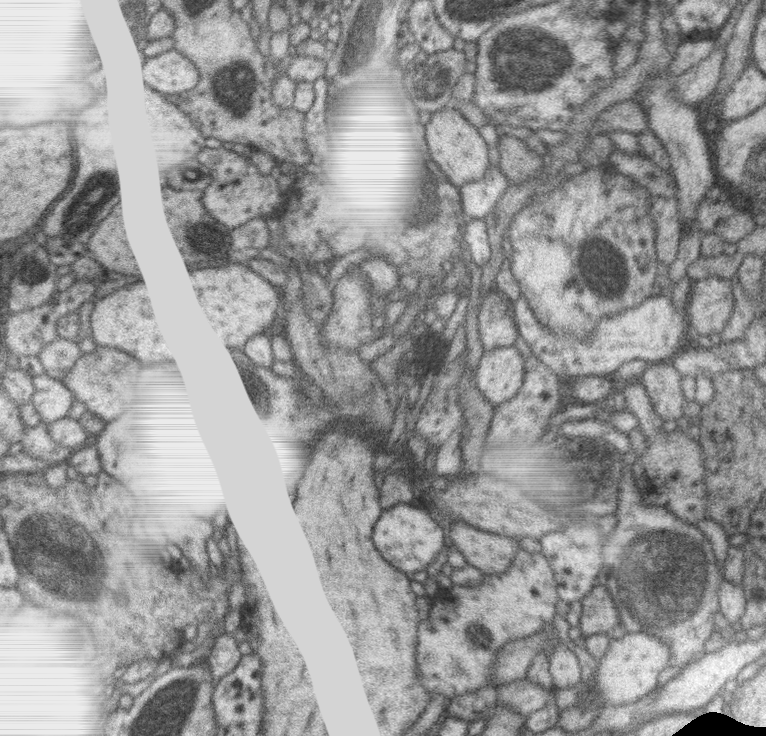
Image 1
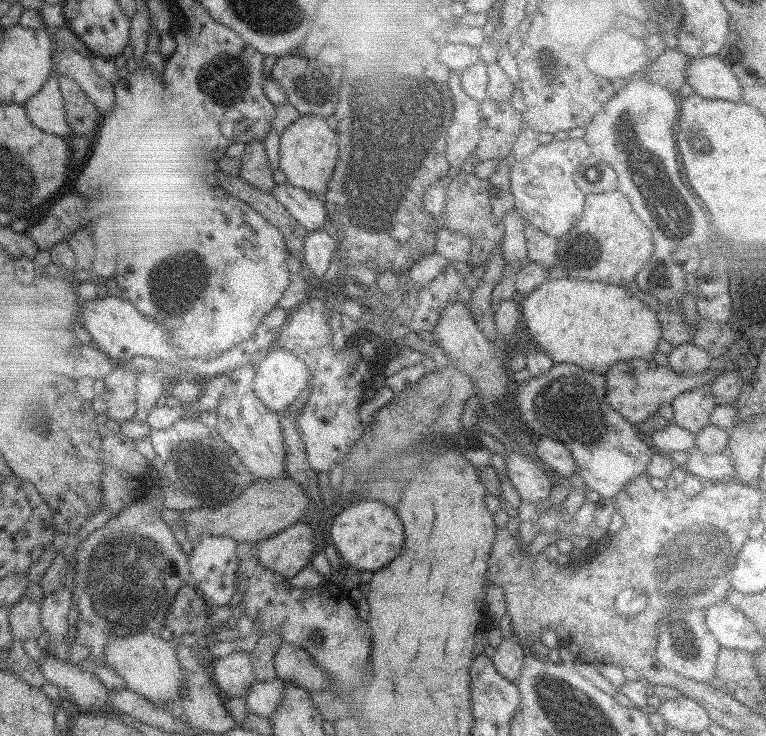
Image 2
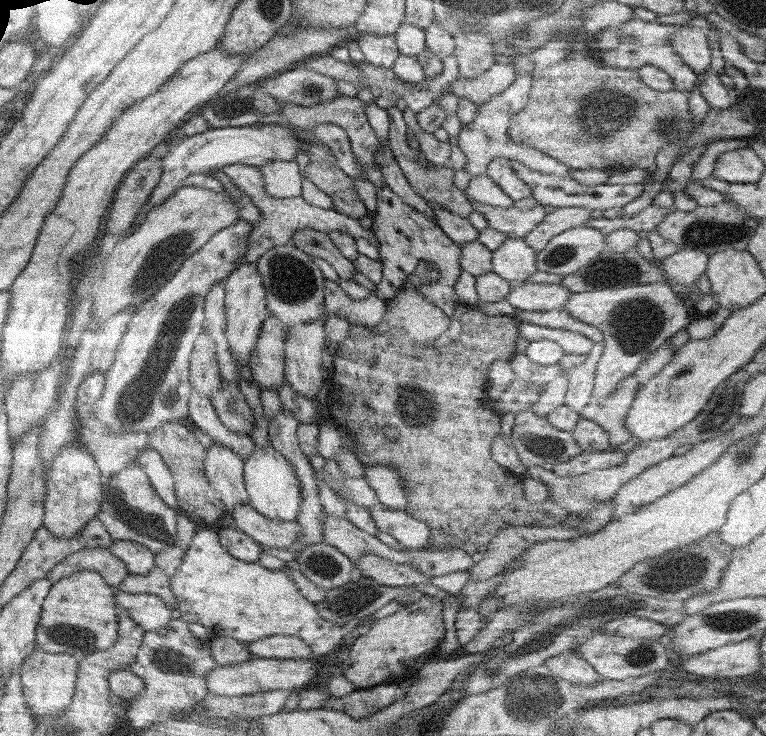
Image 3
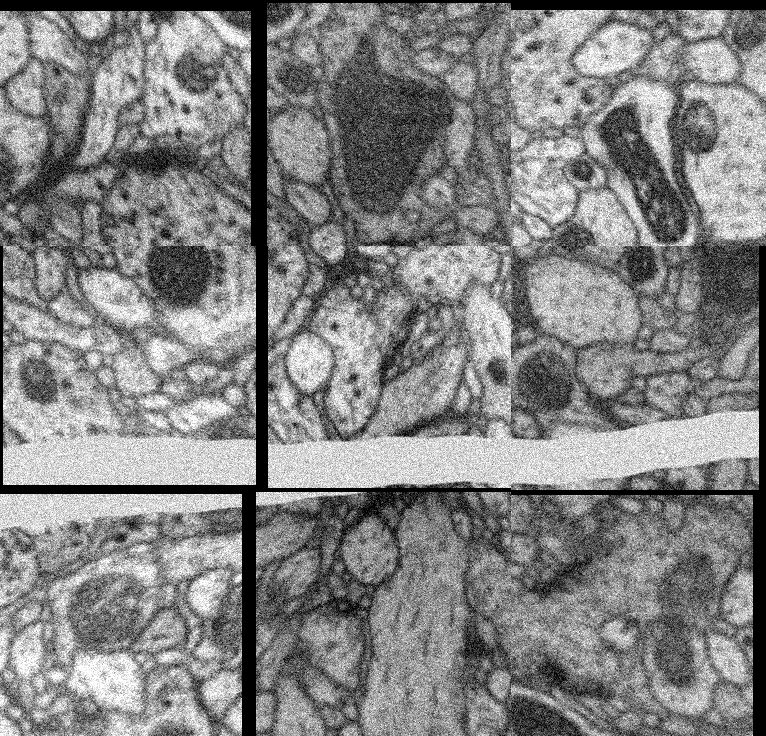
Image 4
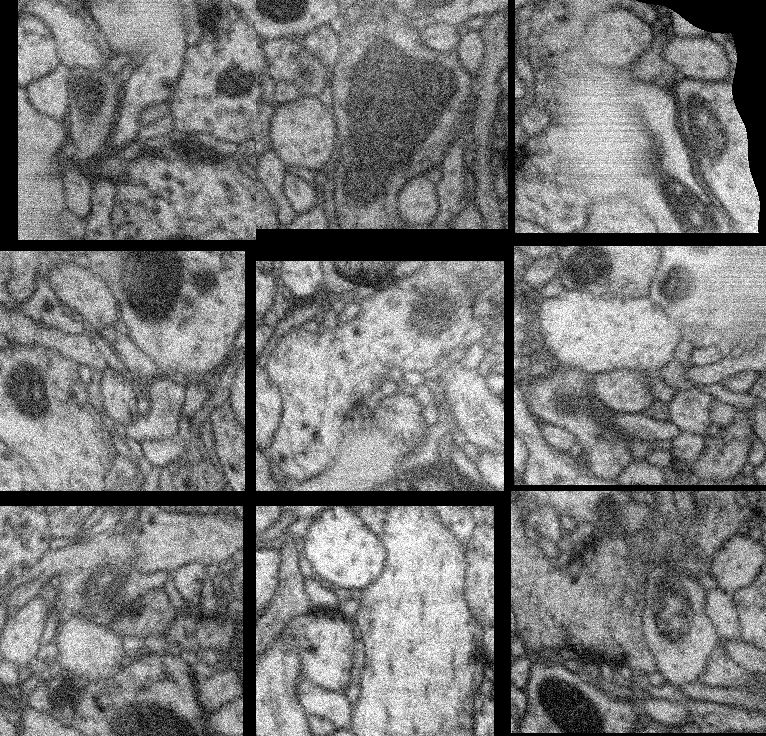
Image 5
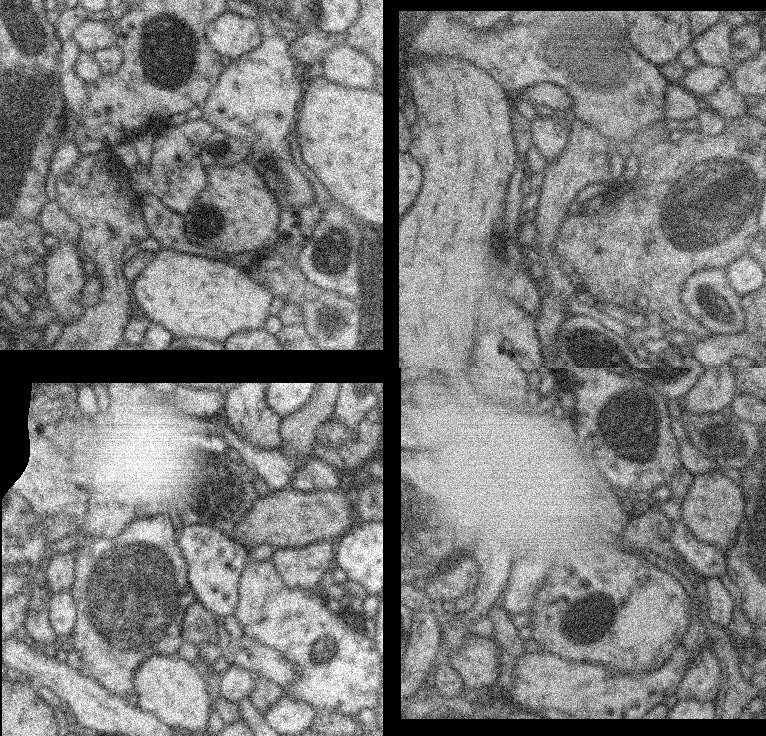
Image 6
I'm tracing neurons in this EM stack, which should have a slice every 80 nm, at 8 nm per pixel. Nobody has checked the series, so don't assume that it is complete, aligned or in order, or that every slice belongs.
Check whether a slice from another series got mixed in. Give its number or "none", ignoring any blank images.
3

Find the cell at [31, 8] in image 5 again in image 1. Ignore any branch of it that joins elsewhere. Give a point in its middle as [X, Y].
[695, 85]

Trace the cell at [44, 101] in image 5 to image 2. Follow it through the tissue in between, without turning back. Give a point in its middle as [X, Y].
[46, 111]

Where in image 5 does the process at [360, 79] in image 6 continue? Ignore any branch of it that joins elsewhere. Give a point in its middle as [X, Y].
[700, 58]

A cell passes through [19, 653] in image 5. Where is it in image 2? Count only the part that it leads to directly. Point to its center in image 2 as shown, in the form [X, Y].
[54, 610]

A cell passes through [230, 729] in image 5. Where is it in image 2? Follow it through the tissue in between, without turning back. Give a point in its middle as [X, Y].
[263, 699]

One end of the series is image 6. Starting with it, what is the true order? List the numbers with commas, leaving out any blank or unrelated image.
6, 1, 2, 4, 5

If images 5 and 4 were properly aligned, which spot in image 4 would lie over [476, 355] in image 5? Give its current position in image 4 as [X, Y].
[506, 302]

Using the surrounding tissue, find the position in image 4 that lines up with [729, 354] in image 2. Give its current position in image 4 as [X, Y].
[705, 340]

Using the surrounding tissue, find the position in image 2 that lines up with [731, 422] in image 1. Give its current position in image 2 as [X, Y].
[63, 417]

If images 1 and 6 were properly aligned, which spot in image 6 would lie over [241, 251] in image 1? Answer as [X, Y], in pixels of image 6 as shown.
[167, 241]

